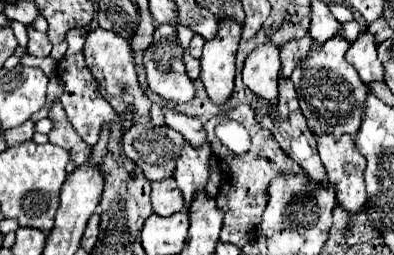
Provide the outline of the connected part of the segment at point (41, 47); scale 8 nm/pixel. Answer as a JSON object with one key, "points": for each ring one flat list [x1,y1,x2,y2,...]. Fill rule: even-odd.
{"points":[[27,24,25,26,27,28,27,36,29,36,29,42,27,42,27,52,29,54,35,54,35,56,49,56,49,52,51,52,51,44,47,42,47,34,41,34,41,32,37,32,37,30,33,30,33,26,31,24]]}

